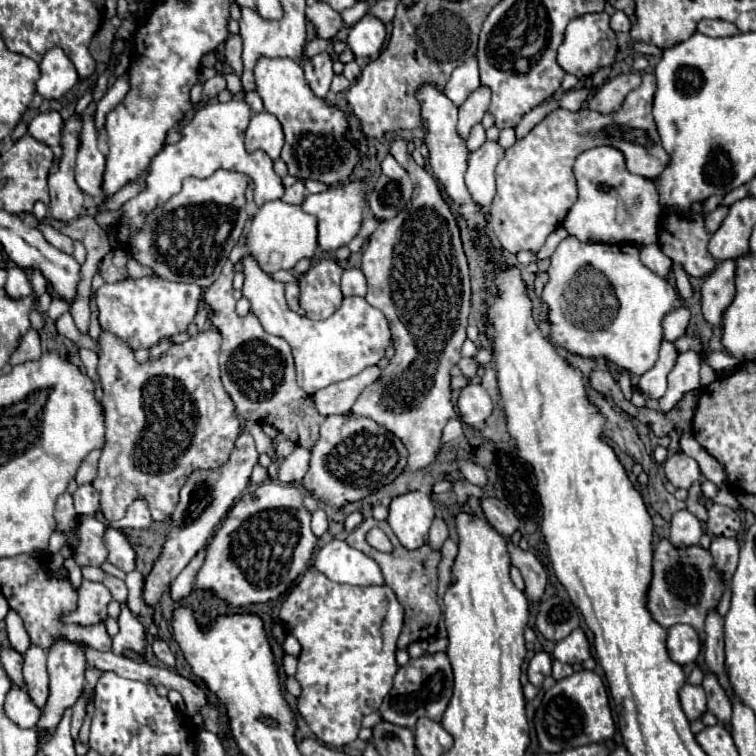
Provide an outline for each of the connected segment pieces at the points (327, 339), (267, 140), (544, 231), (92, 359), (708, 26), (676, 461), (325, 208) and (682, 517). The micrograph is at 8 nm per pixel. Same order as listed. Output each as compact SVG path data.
M243 257L241 265L245 275L243 295L251 301L251 313L259 317L267 333L283 337L291 345L297 369L297 383L305 393L313 395L315 391L331 383L349 379L361 373L365 367L377 365L379 359L383 359L385 347L391 345L389 323L379 309L371 307L365 301L365 297L345 297L341 307L327 321L311 321L287 307L285 283L275 281L269 273L265 273L255 257Z
M257 113L253 115L247 131L245 131L245 149L249 153L253 151L265 151L273 161L279 159L283 147L283 129L281 123L271 113Z
M651 73L643 75L643 83L629 91L619 113L597 113L591 109L579 109L579 111L567 111L567 109L555 109L553 113L549 113L539 125L535 125L529 135L521 141L517 141L513 147L509 147L503 155L503 159L497 165L495 177L497 177L497 195L493 199L491 205L491 231L497 237L497 241L503 245L505 251L517 255L519 251L539 251L541 245L545 243L545 239L563 223L569 207L577 201L577 185L575 185L575 177L573 177L573 163L575 159L583 153L589 151L593 147L599 145L607 145L607 147L615 147L625 155L627 161L627 169L635 175L647 177L647 179L655 179L663 167L667 167L669 163L669 155L663 151L655 121L651 117L651 105L653 105L653 95L655 95L655 77Z
M81 347L79 349L79 355L81 355L81 361L83 361L83 367L85 367L85 371L87 371L87 375L97 383L97 399L101 399L101 387L99 387L99 379L97 379L97 375L95 375L95 367L97 367L97 353L95 351L91 351L91 349L85 349L85 347Z
M721 19L701 21L697 25L697 31L703 33L703 35L709 35L709 37L731 37L731 35L737 35L739 33L739 29L733 23L721 21Z
M679 451L665 461L665 477L675 487L689 489L693 483L701 481L701 471L699 471L699 465L695 463L695 459L691 459Z
M351 181L347 185L337 185L329 187L323 193L317 195L307 195L303 201L303 211L315 215L319 219L319 247L321 251L335 251L343 245L347 245L361 227L363 221L363 207L365 203L365 193L367 193L367 183L365 181Z
M687 509L683 511L677 511L673 515L673 521L671 521L671 537L669 541L677 547L677 549L687 549L691 545L697 545L699 539L703 535L703 527L701 527L701 521L691 515Z

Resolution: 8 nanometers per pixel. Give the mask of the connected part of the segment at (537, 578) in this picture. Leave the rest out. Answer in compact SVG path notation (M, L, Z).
M507 539L507 553L511 557L511 565L515 565L525 579L527 597L531 601L539 601L547 583L545 567L539 563L539 559L531 551L519 549L511 539Z

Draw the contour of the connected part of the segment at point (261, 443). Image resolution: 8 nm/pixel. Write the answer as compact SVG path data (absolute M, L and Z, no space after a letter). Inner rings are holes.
M247 421L245 425L249 425L251 435L255 437L257 451L259 451L259 453L267 453L267 455L271 457L271 461L277 461L277 459L279 459L279 457L277 457L277 451L273 449L271 439L264 433L263 429L261 429L261 425L251 423L251 421Z

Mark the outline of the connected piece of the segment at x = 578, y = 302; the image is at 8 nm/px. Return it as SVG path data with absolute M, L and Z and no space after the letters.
M567 237L559 243L557 251L551 255L551 265L549 265L549 281L545 283L543 287L543 301L551 307L549 311L549 325L551 325L551 341L575 355L581 355L581 357L589 357L589 359L599 359L599 357L605 357L607 361L615 363L617 367L633 373L633 375L643 375L645 371L649 371L655 361L657 361L657 353L659 353L659 345L661 345L661 339L663 339L663 319L667 313L675 311L677 307L683 305L681 297L677 295L677 289L663 277L655 275L651 269L647 269L641 259L639 259L639 247L637 245L631 245L631 243L619 243L619 245L607 245L607 243L581 243L579 239L575 237Z

